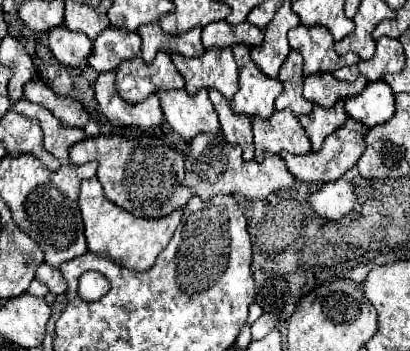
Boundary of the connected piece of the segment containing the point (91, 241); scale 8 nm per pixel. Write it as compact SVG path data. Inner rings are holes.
M96 177L82 181L78 205L82 211L88 251L94 251L98 255L108 253L108 257L114 263L118 263L126 269L132 269L132 271L148 271L154 265L156 257L170 243L176 227L180 225L180 215L182 215L182 211L174 211L172 215L162 217L162 219L138 219L138 217L126 213L122 207L110 203L104 197L102 185Z

